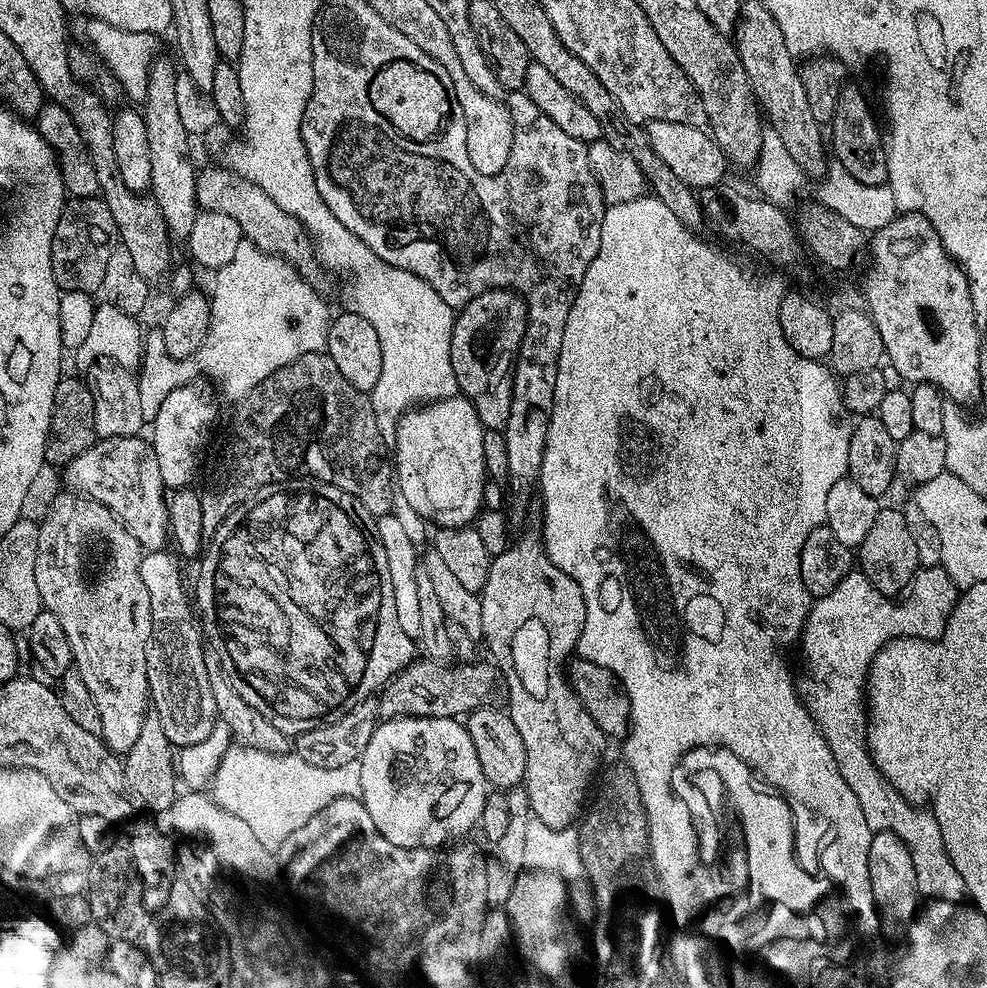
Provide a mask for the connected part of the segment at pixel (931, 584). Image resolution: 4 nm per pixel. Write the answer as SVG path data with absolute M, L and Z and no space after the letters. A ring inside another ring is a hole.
M939 566L917 571L916 577L911 582L910 591L899 601L900 605L882 595L864 577L863 572L853 570L846 578L842 578L842 582L838 582L838 586L834 586L834 590L830 590L830 594L813 599L812 608L808 611L798 641L800 664L804 669L795 677L800 703L806 705L812 720L827 740L846 786L854 790L854 798L858 798L858 806L862 806L866 826L870 826L874 834L878 832L898 834L898 838L906 842L910 858L914 858L914 870L918 874L918 890L921 897L951 904L961 903L967 897L968 891L966 882L962 882L962 874L954 866L954 862L950 862L950 854L946 854L946 842L942 838L942 830L934 814L927 807L911 804L901 792L894 790L894 786L880 773L878 766L874 766L872 756L868 753L866 685L868 671L872 668L878 650L882 650L884 644L889 644L898 636L917 636L923 640L936 640L946 630L946 622L954 610L957 599L958 589L955 582L950 578L950 574L946 574L946 570Z

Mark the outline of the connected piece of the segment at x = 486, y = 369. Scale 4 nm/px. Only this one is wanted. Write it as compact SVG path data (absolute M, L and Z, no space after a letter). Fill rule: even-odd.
M495 288L478 294L478 298L474 298L455 313L450 338L450 366L454 366L454 378L459 395L471 400L485 429L503 430L506 426L506 418L510 418L512 374L527 329L528 307L524 305L524 299L517 292L510 292L507 288Z

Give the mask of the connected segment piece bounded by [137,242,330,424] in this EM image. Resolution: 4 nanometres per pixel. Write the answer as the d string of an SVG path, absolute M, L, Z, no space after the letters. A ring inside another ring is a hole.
M242 242L238 246L238 250L234 254L234 258L230 258L230 262L226 262L226 266L215 269L214 276L216 281L212 284L212 292L210 291L210 299L212 301L212 321L210 322L210 330L206 334L206 338L202 342L202 346L195 351L188 359L174 359L173 356L168 355L164 351L164 343L162 342L158 334L152 335L152 338L148 339L144 348L144 360L142 362L142 374L137 377L139 382L139 393L141 395L141 411L142 418L146 424L151 424L154 418L157 417L158 409L162 406L163 399L166 395L176 390L178 386L188 385L193 383L199 376L198 374L206 374L209 376L207 379L211 381L213 385L225 396L226 399L232 400L231 402L238 402L246 394L250 394L250 390L254 390L254 386L258 386L266 378L270 378L270 374L274 374L274 370L278 370L282 366L286 366L290 362L294 362L298 358L302 358L302 354L310 354L311 352L323 352L328 347L328 325L330 323L329 313L324 313L322 310L322 302L314 302L312 306L312 300L304 300L304 298L312 298L317 289L313 285L308 285L304 280L272 280L272 264L274 264L274 258L269 255L268 252L258 250L247 242Z

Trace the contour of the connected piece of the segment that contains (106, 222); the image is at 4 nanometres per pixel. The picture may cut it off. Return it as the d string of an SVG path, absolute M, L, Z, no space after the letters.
M99 195L69 199L58 218L52 243L52 269L60 291L99 293L104 286L110 254L114 254L119 244L120 231L114 222L114 214L110 214L110 206L106 206Z

